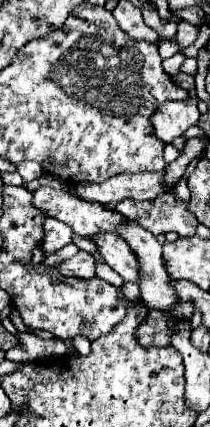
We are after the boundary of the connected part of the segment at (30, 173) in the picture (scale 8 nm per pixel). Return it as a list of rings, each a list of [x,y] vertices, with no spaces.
[[[25,160],[25,162],[21,162],[21,164],[17,166],[17,172],[21,174],[21,178],[23,178],[25,184],[27,184],[27,182],[39,178],[39,176],[43,174],[43,168],[41,168],[37,162],[29,162],[29,160]]]

